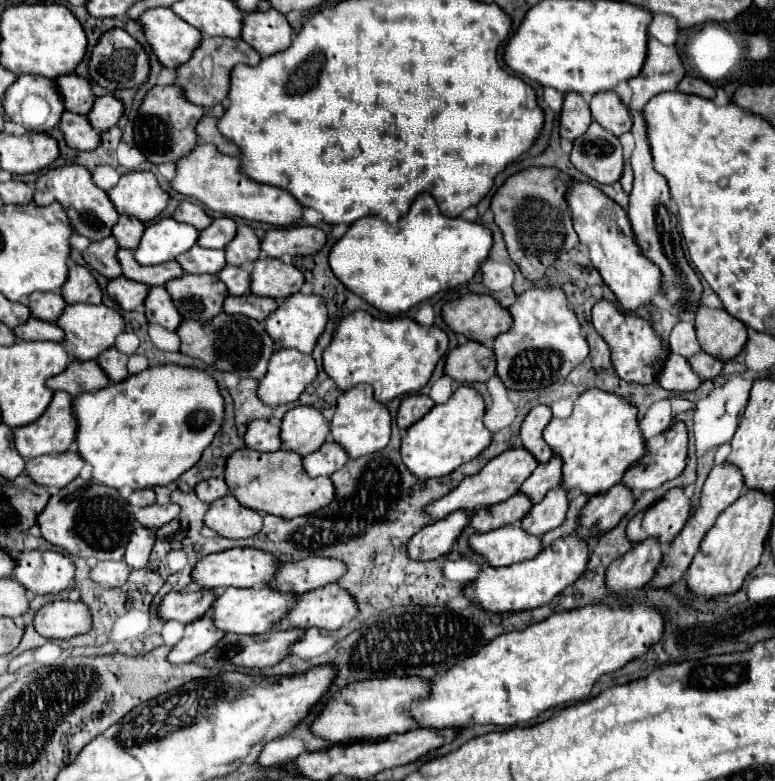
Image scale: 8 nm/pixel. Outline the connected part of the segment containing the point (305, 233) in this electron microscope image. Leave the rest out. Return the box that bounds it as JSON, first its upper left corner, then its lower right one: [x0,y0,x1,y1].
[260,226,326,258]

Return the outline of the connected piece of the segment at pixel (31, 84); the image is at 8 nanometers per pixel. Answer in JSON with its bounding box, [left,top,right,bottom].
[2,76,64,132]

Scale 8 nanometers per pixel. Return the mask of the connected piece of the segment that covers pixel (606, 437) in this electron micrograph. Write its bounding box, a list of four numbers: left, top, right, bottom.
[542,390,644,498]

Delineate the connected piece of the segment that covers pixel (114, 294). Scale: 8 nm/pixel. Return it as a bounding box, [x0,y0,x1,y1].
[106,276,148,310]

